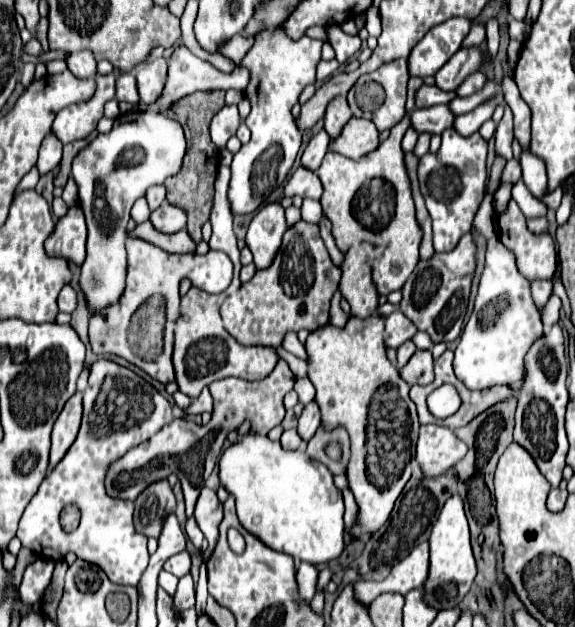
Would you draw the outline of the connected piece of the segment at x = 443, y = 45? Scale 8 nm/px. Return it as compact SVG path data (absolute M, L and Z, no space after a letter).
M454 17L444 25L434 25L408 57L410 77L434 75L458 49L470 31L470 21Z

